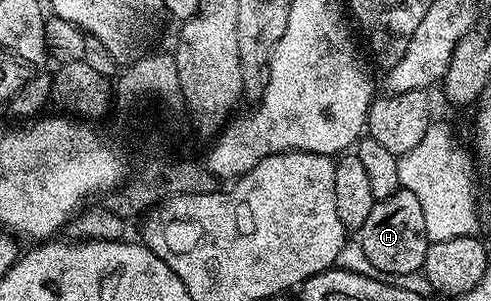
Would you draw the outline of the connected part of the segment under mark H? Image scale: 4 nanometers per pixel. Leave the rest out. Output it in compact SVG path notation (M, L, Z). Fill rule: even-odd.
M400 189L391 199L374 201L367 223L359 231L359 242L364 254L383 273L404 275L423 270L423 259L430 245L427 223L423 219L423 206L411 191Z

